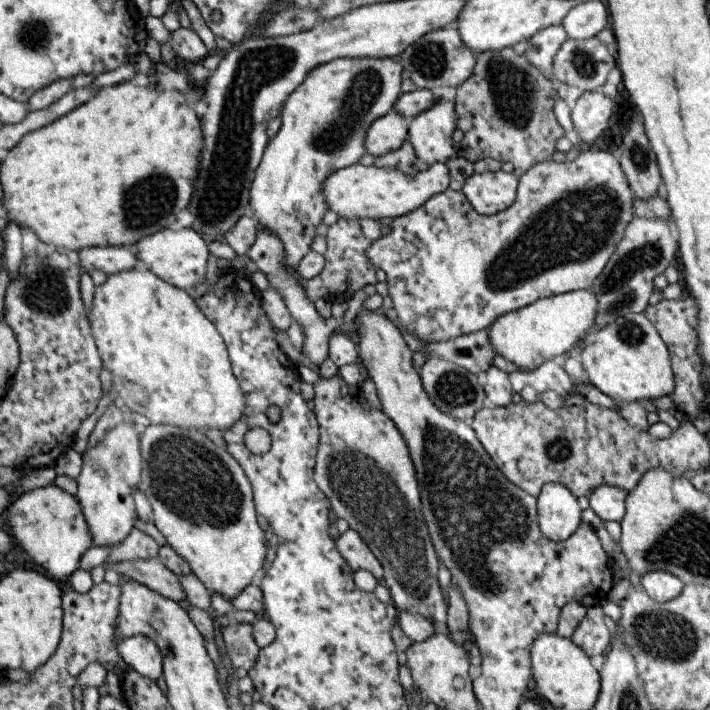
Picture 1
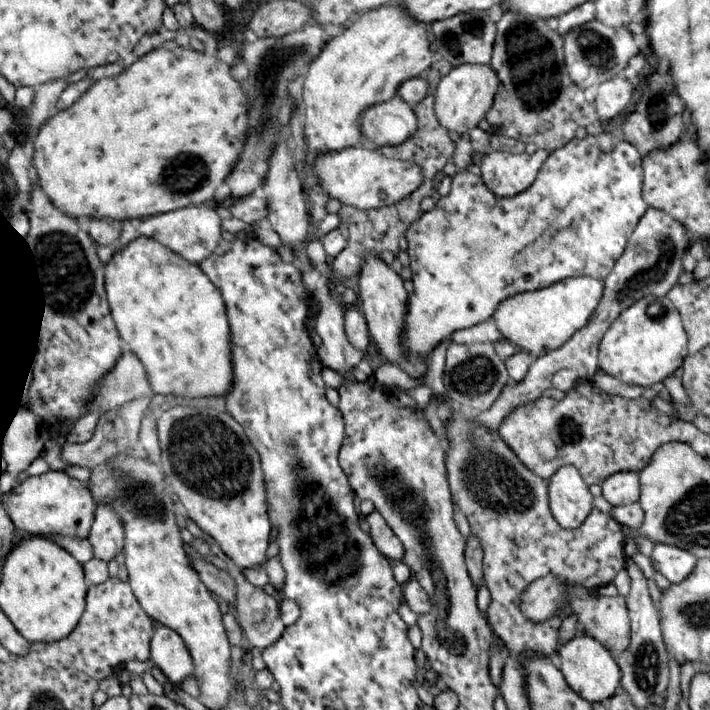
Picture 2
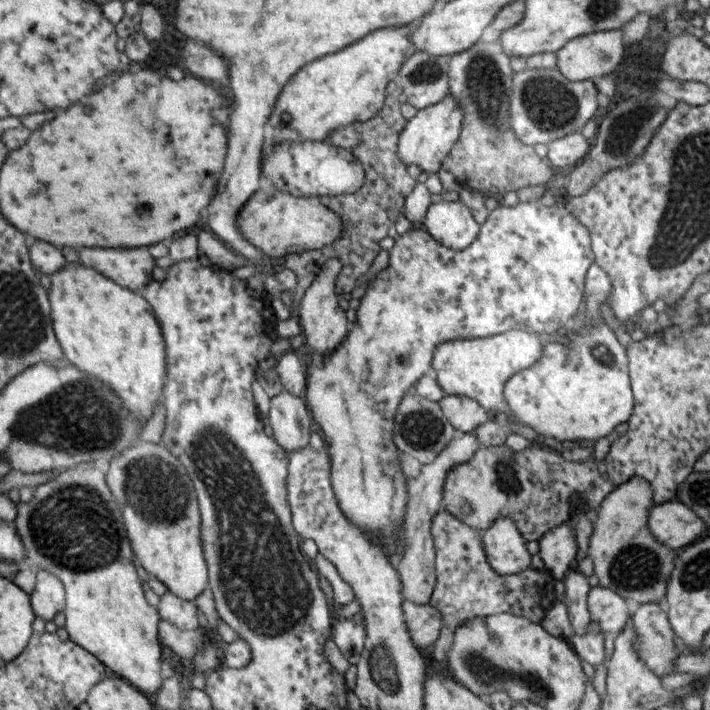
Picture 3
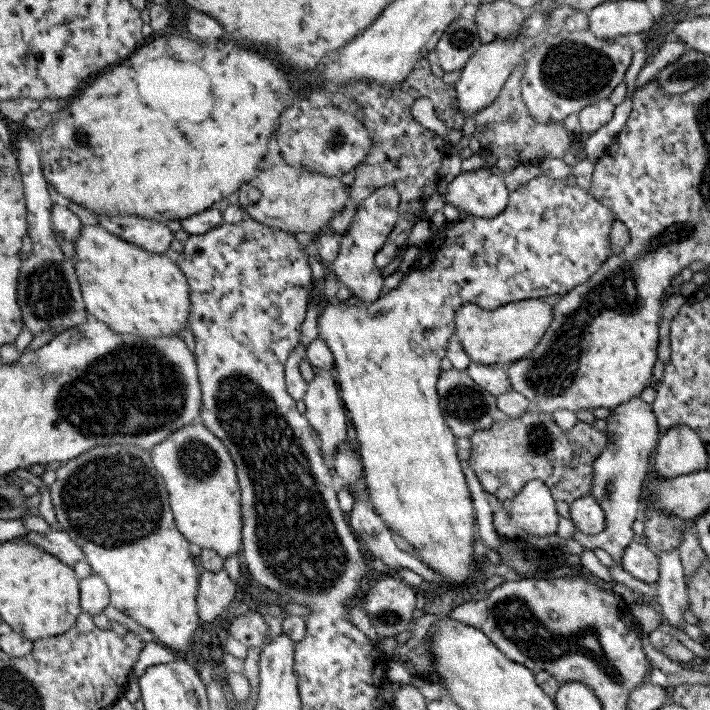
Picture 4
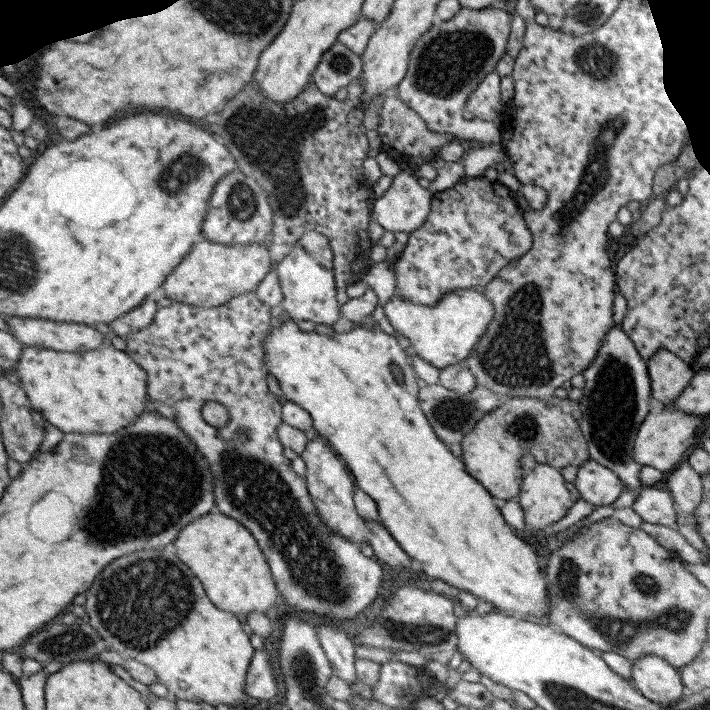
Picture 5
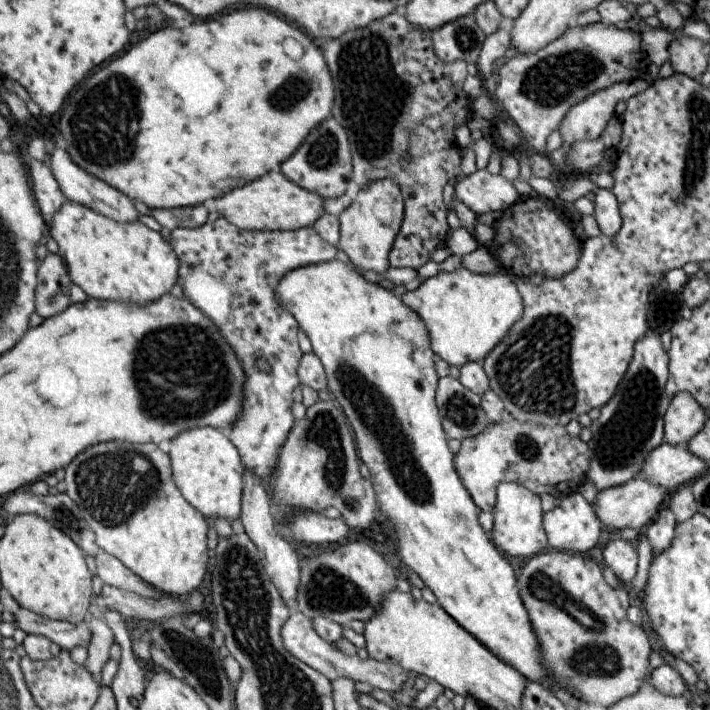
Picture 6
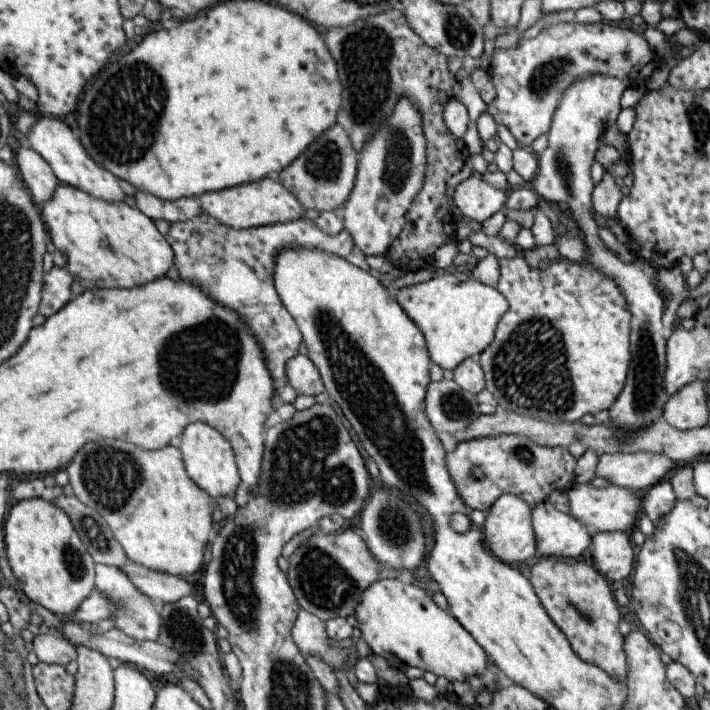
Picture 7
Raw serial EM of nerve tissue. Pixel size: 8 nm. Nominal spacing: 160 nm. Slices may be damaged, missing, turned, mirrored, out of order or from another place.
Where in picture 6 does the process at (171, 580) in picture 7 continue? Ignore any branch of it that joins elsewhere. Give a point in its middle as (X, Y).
(113, 572)

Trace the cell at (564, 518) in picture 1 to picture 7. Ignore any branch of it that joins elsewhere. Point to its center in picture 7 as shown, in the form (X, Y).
(507, 529)

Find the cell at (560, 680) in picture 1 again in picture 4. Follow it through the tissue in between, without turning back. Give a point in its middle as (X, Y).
(579, 709)

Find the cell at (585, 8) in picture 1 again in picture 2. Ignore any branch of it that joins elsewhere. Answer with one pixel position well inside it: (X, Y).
(618, 7)

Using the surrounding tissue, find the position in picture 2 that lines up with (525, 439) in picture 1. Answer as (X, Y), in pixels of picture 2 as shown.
(543, 422)

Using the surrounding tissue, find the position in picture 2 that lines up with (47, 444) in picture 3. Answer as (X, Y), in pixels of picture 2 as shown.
(102, 405)

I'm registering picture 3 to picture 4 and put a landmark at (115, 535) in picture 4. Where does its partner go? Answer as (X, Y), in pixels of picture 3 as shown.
(75, 557)

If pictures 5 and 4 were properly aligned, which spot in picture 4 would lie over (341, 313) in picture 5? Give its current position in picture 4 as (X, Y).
(390, 278)

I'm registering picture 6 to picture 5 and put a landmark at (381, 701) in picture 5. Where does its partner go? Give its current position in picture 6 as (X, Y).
(310, 660)

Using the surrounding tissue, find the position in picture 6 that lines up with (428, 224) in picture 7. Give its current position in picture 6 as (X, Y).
(428, 224)

